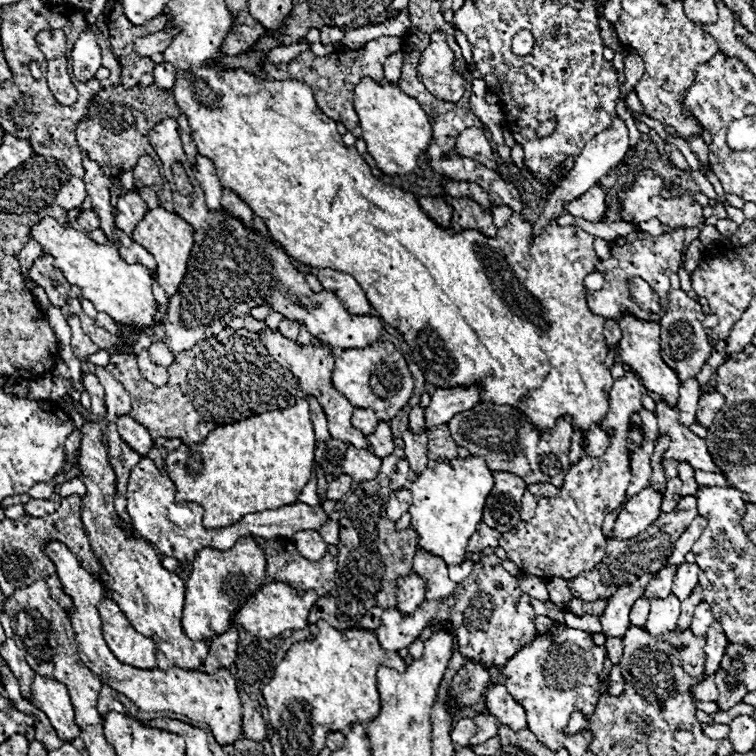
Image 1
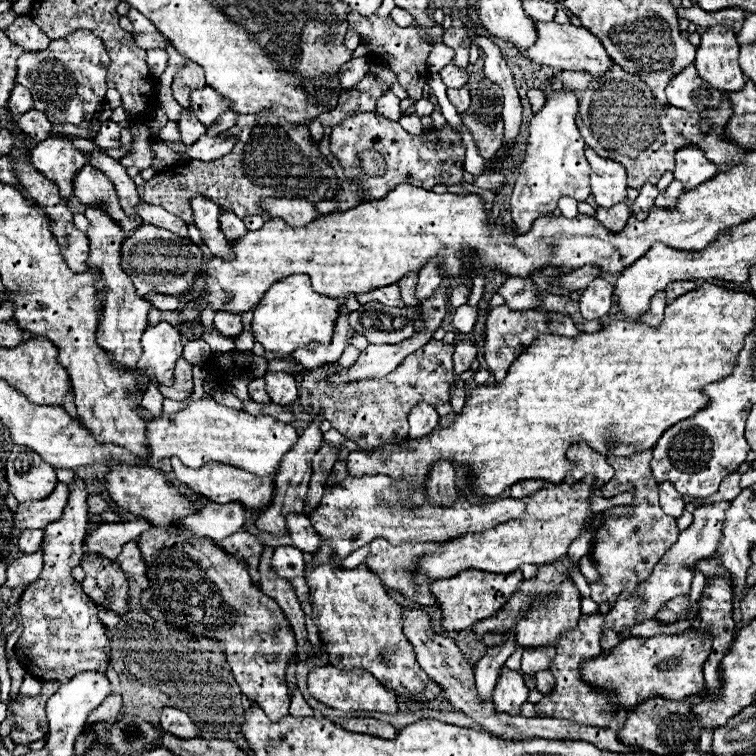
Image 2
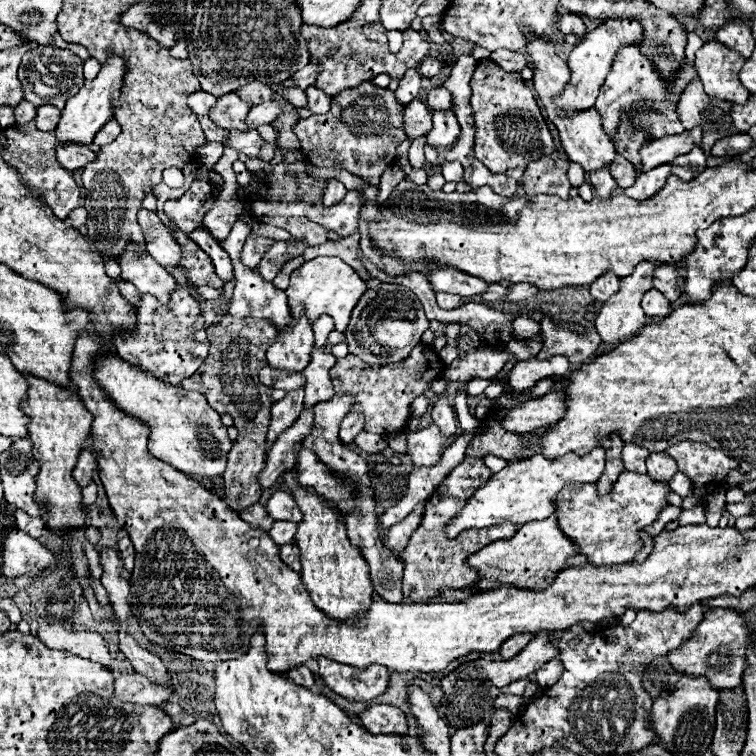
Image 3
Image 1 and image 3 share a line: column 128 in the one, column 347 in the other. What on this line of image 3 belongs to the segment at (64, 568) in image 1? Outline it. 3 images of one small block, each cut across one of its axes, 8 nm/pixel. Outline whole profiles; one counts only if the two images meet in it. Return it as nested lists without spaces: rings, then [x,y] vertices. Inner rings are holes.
[[[328,658],[316,660],[318,660],[318,676],[340,698],[370,702],[388,690],[390,672],[386,666],[372,664],[366,670],[358,670],[354,666],[332,662]]]

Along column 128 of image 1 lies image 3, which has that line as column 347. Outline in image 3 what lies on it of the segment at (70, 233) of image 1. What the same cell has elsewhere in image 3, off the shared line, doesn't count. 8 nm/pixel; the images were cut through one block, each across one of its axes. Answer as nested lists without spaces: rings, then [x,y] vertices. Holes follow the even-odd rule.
[[[318,256],[314,260],[304,262],[300,268],[296,268],[292,272],[290,286],[286,288],[286,294],[288,294],[290,312],[296,318],[298,318],[298,314],[306,314],[306,318],[310,322],[314,322],[320,316],[332,316],[334,318],[334,330],[344,332],[354,306],[358,304],[360,296],[366,290],[368,290],[366,282],[344,260],[340,260],[336,256]]]

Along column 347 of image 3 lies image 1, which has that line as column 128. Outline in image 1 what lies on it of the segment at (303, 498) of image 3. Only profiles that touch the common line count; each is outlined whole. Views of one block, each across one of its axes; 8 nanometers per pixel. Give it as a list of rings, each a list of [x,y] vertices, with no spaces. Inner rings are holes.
[[[86,420],[80,428],[80,448],[78,448],[78,464],[80,468],[80,480],[86,486],[86,494],[82,496],[82,522],[92,546],[92,552],[102,562],[104,574],[102,576],[102,588],[106,598],[118,602],[134,630],[140,634],[152,638],[156,642],[156,660],[158,668],[166,670],[172,666],[184,668],[184,670],[198,670],[208,656],[210,642],[194,642],[190,640],[182,626],[182,602],[184,602],[184,580],[176,574],[168,572],[162,566],[160,552],[150,546],[144,538],[138,538],[136,534],[128,536],[126,526],[122,526],[122,520],[116,514],[114,508],[114,470],[108,462],[108,450],[102,442],[102,428]]]

